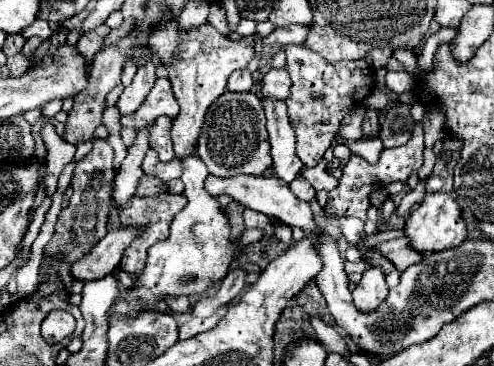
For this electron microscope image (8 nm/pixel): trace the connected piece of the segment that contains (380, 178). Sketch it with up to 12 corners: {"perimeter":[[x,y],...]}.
{"perimeter":[[423,127],[377,165],[353,155],[329,193],[327,217],[367,221],[369,195],[423,165]]}

